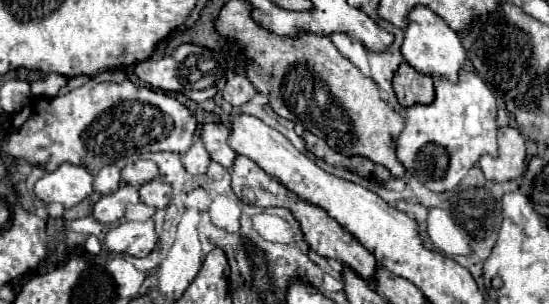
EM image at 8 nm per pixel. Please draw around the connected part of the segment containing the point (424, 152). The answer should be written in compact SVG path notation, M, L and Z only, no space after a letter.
M461 71L459 83L451 85L447 79L435 81L435 101L431 105L413 105L407 109L407 121L399 137L395 139L395 155L399 163L419 179L427 189L431 191L451 191L459 181L469 173L473 165L481 159L481 155L497 155L497 112L498 105L493 88L473 73L473 71Z

